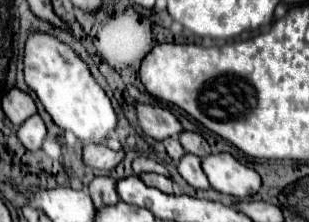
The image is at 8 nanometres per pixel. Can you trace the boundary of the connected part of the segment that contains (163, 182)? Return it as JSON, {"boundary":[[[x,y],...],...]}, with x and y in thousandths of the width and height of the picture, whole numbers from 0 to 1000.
{"boundary":[[[469,779],[469,788],[456,788],[456,806],[463,806],[482,842],[502,842],[502,851],[515,851],[515,860],[528,860],[528,869],[547,869],[547,878],[566,869],[566,851],[560,851],[560,815],[553,815],[547,797],[534,797],[534,788]]]}

